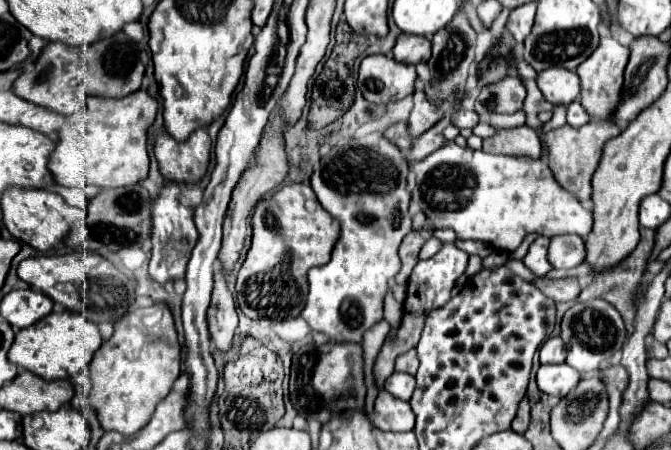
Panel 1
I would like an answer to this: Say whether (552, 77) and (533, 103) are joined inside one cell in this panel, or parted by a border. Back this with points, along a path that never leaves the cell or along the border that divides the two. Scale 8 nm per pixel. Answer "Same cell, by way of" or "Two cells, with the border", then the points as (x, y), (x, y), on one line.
Two cells, with the border (536, 79), (537, 86), (543, 93), (545, 100), (554, 104), (554, 107)

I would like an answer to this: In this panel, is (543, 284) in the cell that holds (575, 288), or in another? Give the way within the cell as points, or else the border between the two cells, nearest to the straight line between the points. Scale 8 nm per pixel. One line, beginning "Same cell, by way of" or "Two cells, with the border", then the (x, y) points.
Same cell, by way of (559, 284)

